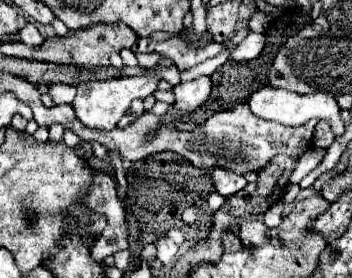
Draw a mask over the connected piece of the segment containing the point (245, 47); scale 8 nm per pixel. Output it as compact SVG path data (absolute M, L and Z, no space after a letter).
M249 32L249 36L231 52L229 60L236 62L253 60L263 50L263 44L265 44L265 36L263 34Z

